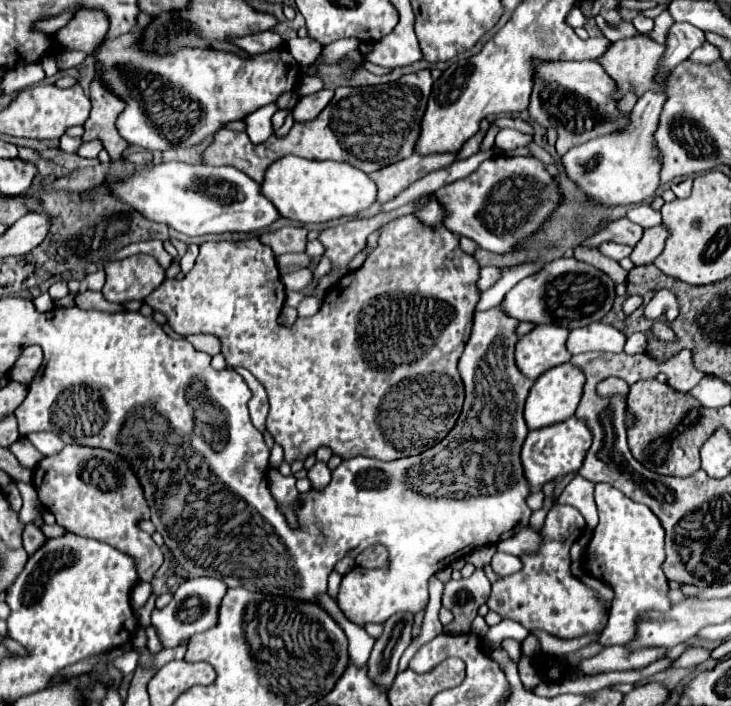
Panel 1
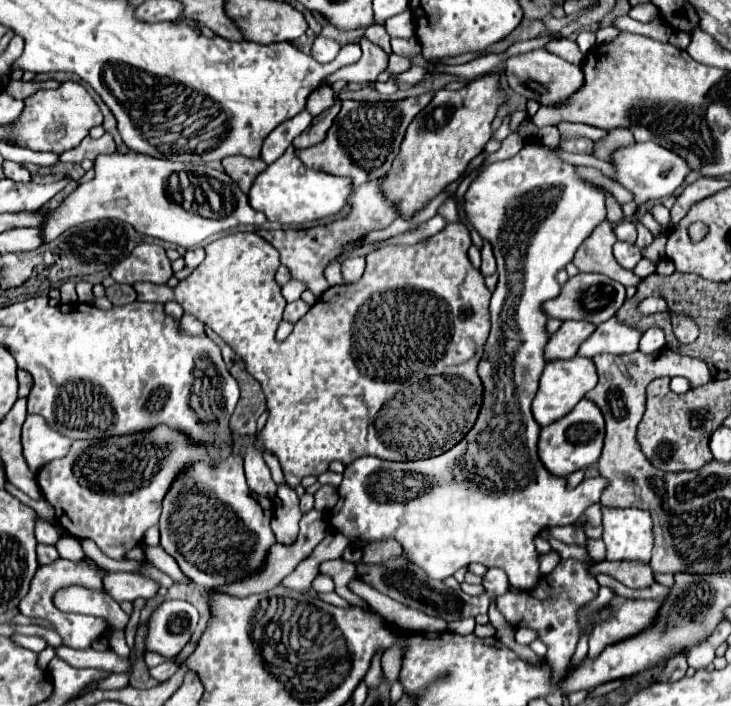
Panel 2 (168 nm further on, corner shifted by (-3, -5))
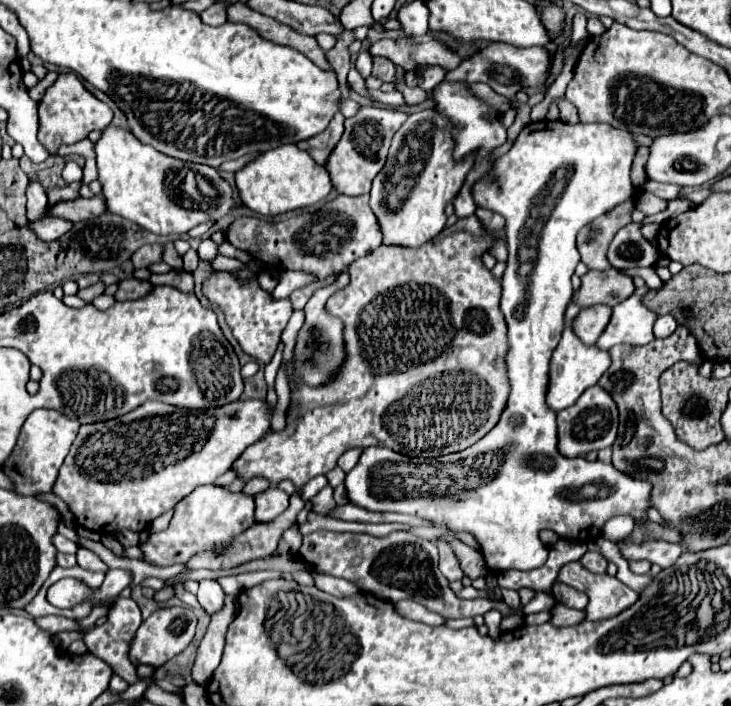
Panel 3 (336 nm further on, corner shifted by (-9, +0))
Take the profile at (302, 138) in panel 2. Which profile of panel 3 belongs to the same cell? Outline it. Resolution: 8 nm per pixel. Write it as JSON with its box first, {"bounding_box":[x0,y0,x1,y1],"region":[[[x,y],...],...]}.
{"bounding_box":[297,113,345,165],"region":[[[337,113],[323,133],[319,133],[317,137],[299,141],[297,147],[303,149],[303,151],[307,151],[319,165],[325,165],[327,159],[329,159],[329,155],[331,155],[331,151],[335,149],[335,145],[339,143],[339,139],[343,135],[343,121],[345,121],[343,115]]]}

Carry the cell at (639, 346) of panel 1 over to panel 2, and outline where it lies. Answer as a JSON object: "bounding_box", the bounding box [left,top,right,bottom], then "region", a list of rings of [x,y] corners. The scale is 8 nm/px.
{"bounding_box":[639,328,665,354],"region":[[[649,328],[643,336],[641,336],[641,342],[639,342],[639,350],[645,352],[645,354],[651,354],[651,352],[657,352],[665,346],[665,334],[663,330],[659,328]]]}

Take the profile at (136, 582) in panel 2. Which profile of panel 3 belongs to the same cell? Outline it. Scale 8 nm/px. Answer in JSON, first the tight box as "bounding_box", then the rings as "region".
{"bounding_box":[77,547,107,573],"region":[[[79,547],[79,551],[77,551],[77,563],[79,563],[79,567],[89,569],[89,571],[103,571],[103,573],[107,571],[107,565],[93,551],[89,551],[85,547]]]}

